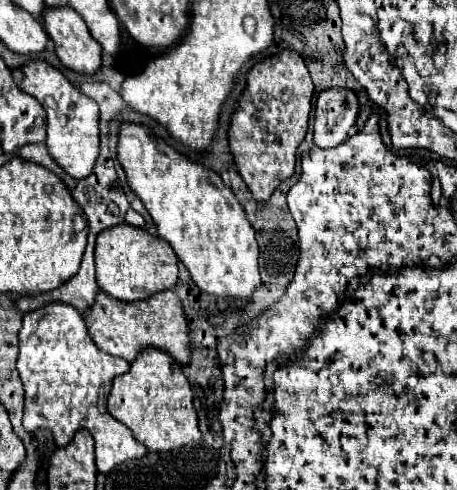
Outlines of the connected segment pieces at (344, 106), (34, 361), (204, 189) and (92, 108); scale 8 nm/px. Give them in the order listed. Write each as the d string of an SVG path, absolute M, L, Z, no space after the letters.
M329 88L323 90L315 104L315 144L319 148L335 148L347 138L347 130L355 124L359 112L357 96L345 88Z
M49 304L23 316L17 370L25 386L25 400L33 402L37 412L47 420L57 446L67 446L77 430L89 430L95 438L97 468L103 474L109 474L109 470L127 460L143 458L143 454L147 454L145 446L133 438L129 428L107 414L111 380L129 372L129 362L101 352L95 346L81 312L73 310L73 306Z
M123 124L119 130L117 152L131 190L141 198L143 206L153 218L153 224L157 226L157 236L161 236L173 246L177 258L185 264L197 288L205 294L213 294L219 298L231 296L231 298L249 300L255 288L261 286L259 248L255 240L255 230L249 224L241 204L233 196L231 188L227 188L215 172L209 172L203 166L187 160L175 148L155 138L145 126Z
M33 60L23 66L23 82L19 88L37 98L47 112L49 156L75 180L89 176L99 158L99 106L85 98L85 94L79 92L57 68L43 60Z

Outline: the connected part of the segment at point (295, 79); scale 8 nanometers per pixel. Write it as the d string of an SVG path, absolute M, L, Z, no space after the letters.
M283 50L281 54L267 58L263 64L257 64L247 74L247 90L241 98L239 110L231 118L231 130L229 130L229 146L231 154L235 158L235 168L241 174L243 182L251 190L253 198L257 202L269 200L273 190L295 174L295 154L297 146L303 142L311 112L311 96L313 96L313 82L307 72L307 66L303 64L303 58L297 52Z

